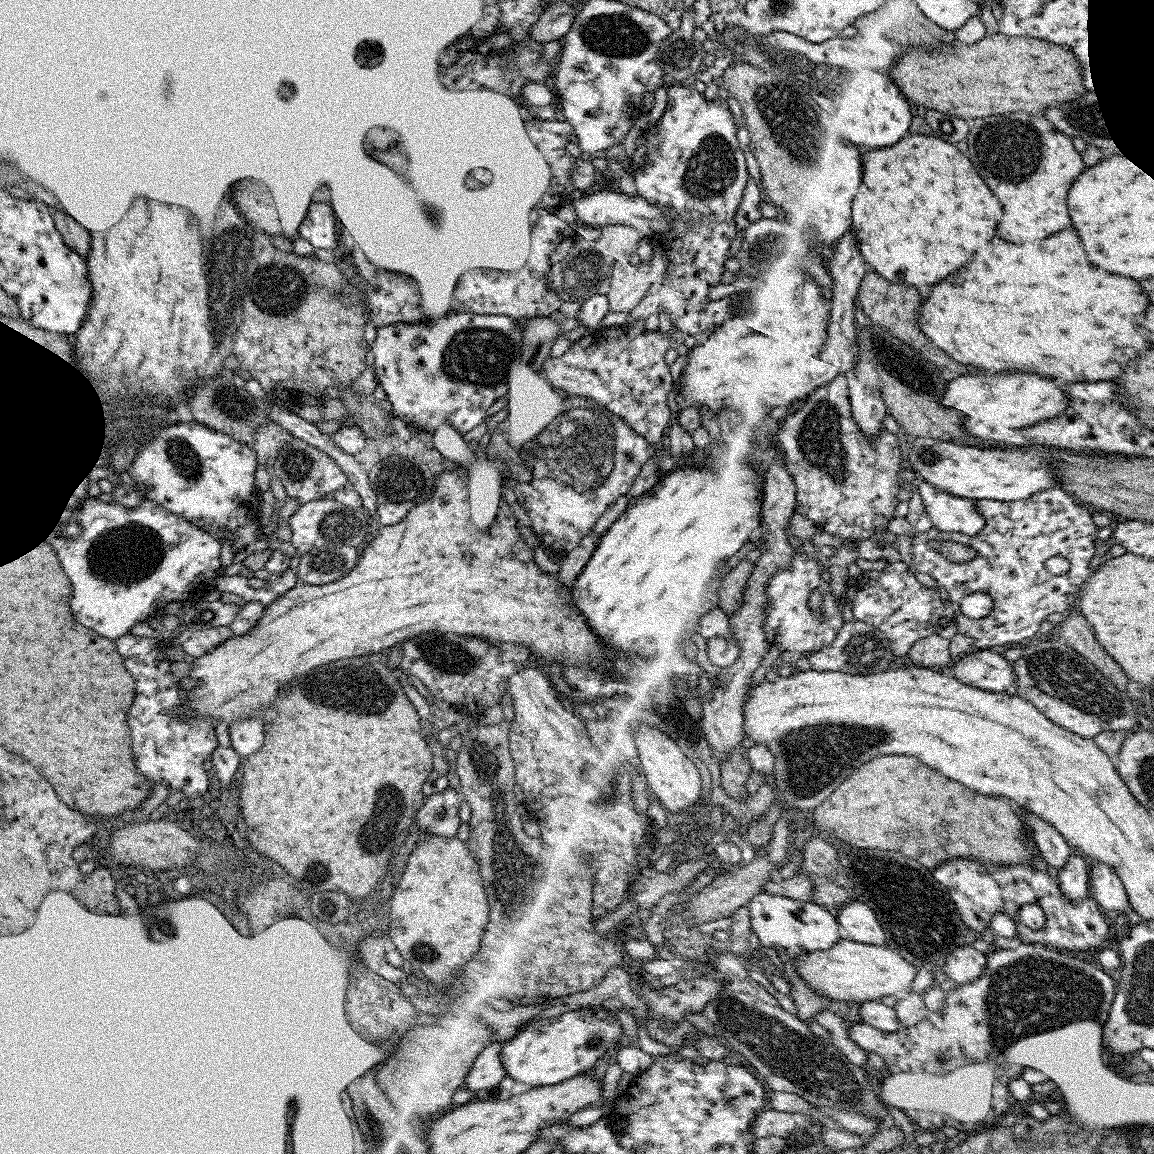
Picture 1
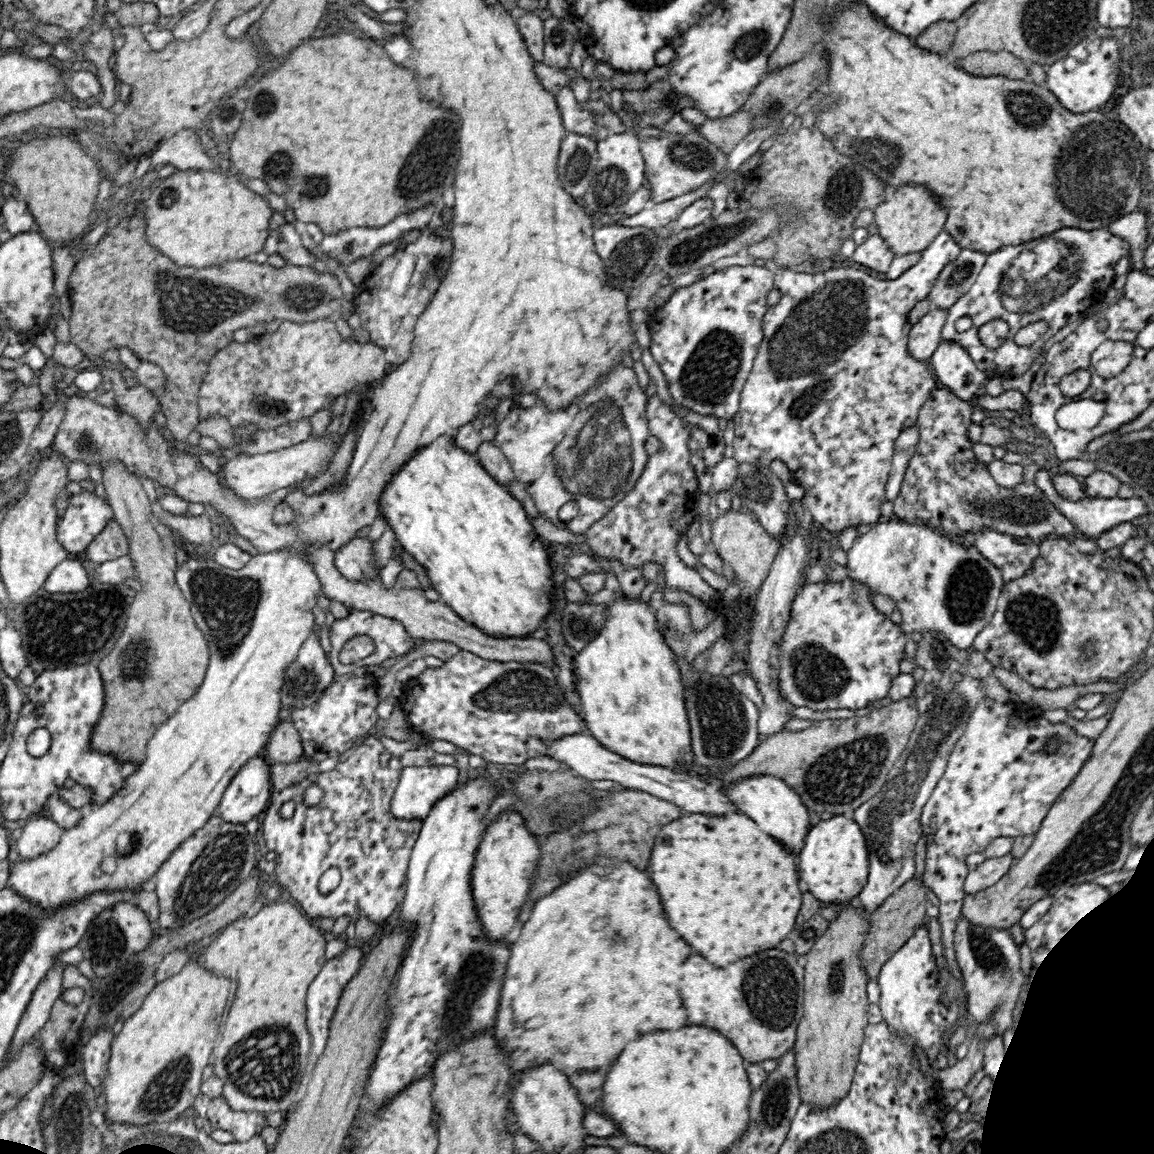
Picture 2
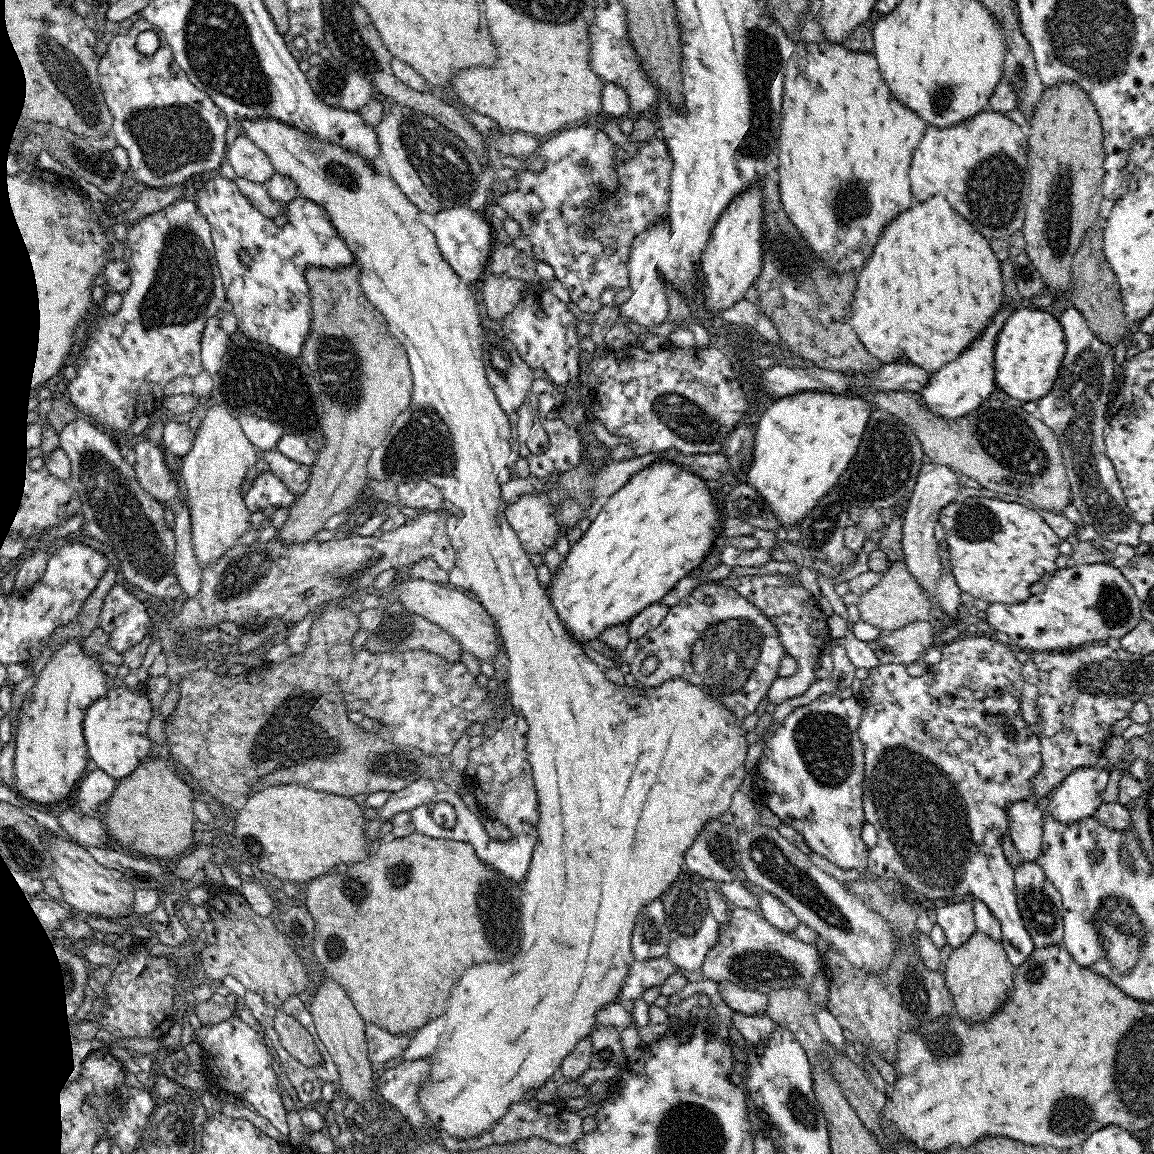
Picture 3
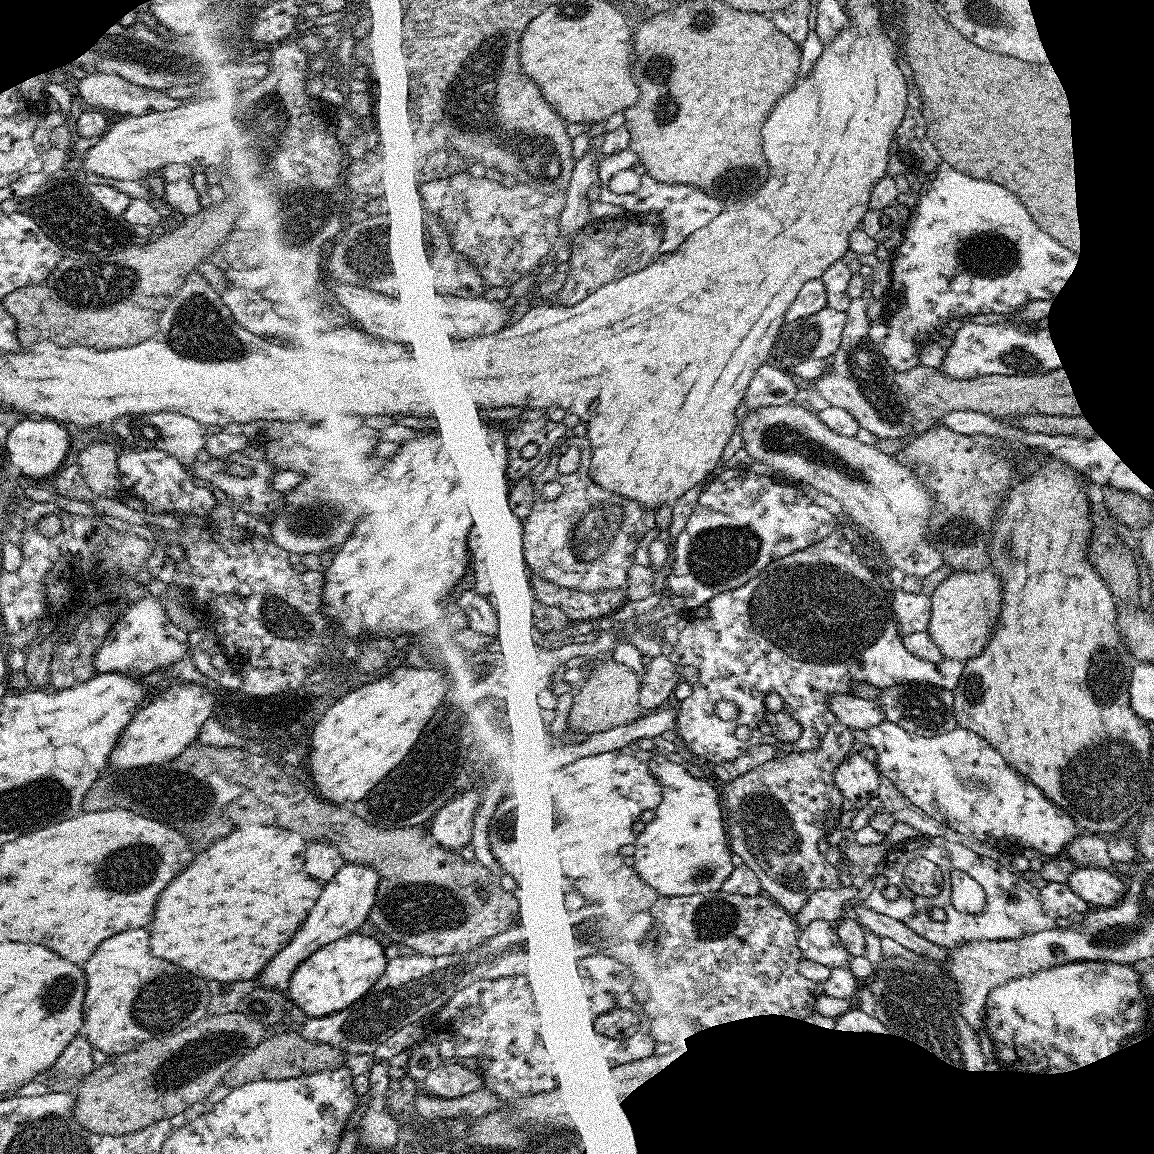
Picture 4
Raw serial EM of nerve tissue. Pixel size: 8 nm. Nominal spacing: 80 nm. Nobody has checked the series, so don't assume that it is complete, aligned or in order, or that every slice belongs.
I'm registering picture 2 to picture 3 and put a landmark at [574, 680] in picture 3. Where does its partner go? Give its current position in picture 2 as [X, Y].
[439, 407]

